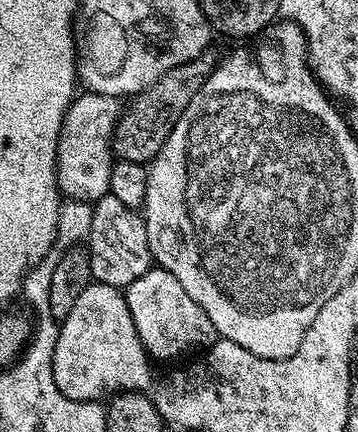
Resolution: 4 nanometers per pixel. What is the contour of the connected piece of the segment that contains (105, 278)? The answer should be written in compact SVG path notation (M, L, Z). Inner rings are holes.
M108 194L93 204L87 247L94 281L122 290L135 282L135 278L143 278L143 274L147 274L154 263L151 246L147 242L144 215L136 208L123 206L119 198Z

